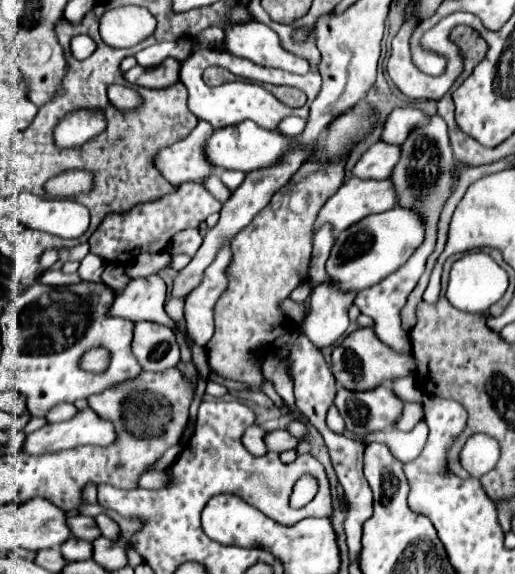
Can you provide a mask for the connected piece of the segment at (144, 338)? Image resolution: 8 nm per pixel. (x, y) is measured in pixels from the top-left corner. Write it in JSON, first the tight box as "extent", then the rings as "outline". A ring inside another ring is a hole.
{"extent":[132,321,180,371],"outline":[[[150,321],[134,325],[132,353],[144,371],[166,371],[180,361],[180,347],[170,327]]]}

